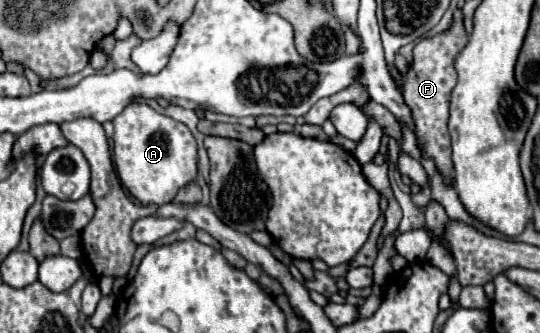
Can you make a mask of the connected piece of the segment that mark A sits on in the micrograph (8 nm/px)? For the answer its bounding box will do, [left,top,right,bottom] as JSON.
[114,103,198,205]

